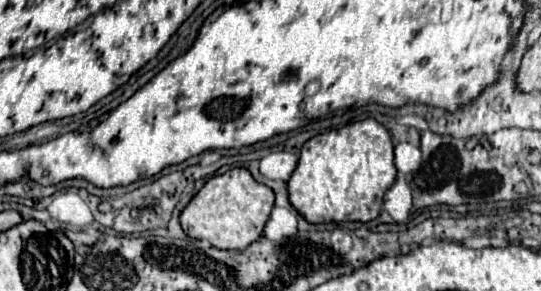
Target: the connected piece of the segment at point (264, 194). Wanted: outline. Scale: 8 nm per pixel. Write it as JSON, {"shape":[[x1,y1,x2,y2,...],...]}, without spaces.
{"shape":[[233,168,225,174,217,174,193,196,189,206,181,212,181,226,187,236,197,240,209,240,221,250,243,250,255,242,269,220,275,194,265,184,259,184,249,170]]}

